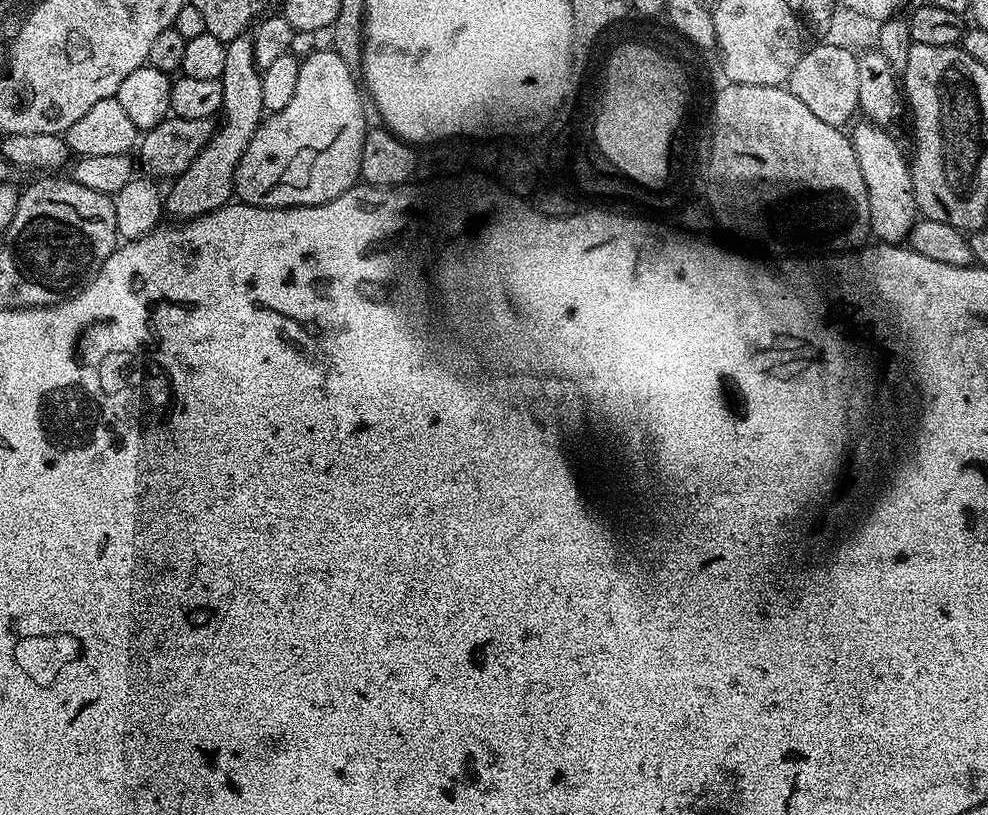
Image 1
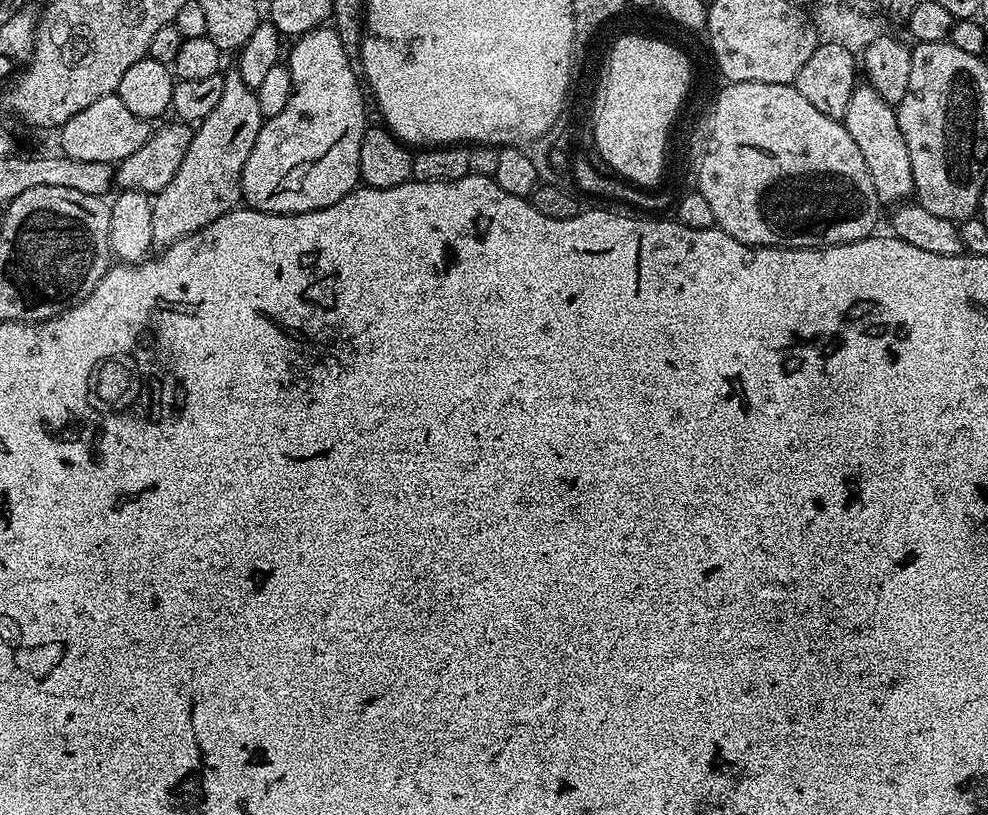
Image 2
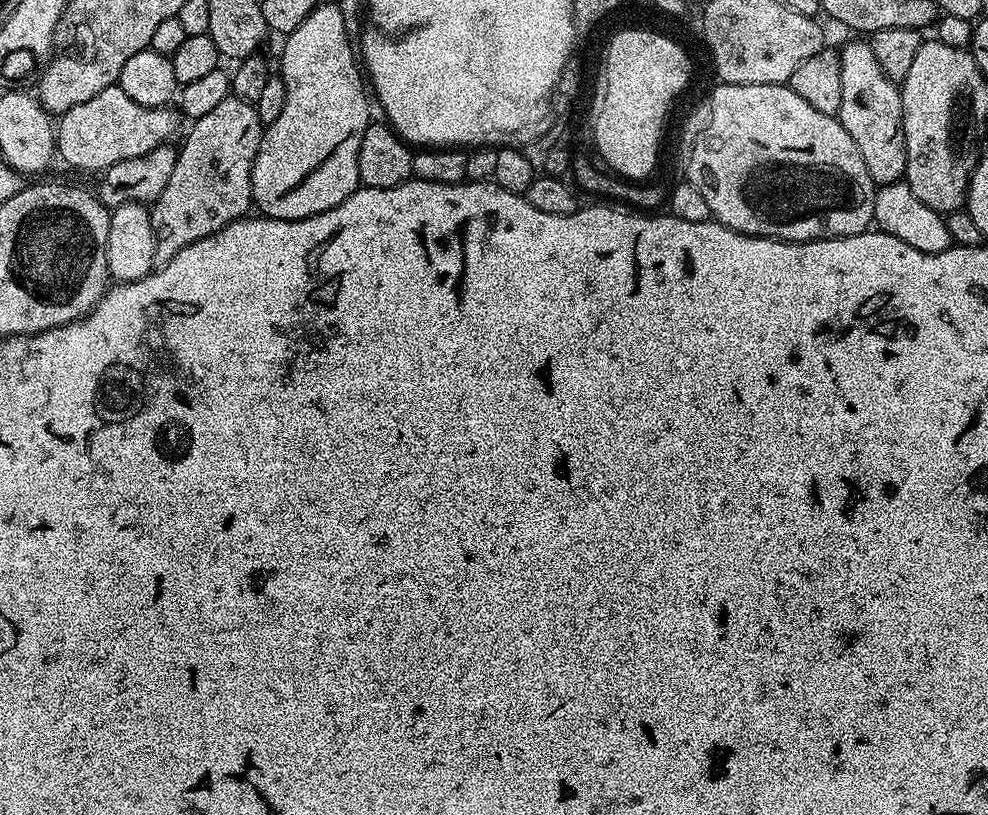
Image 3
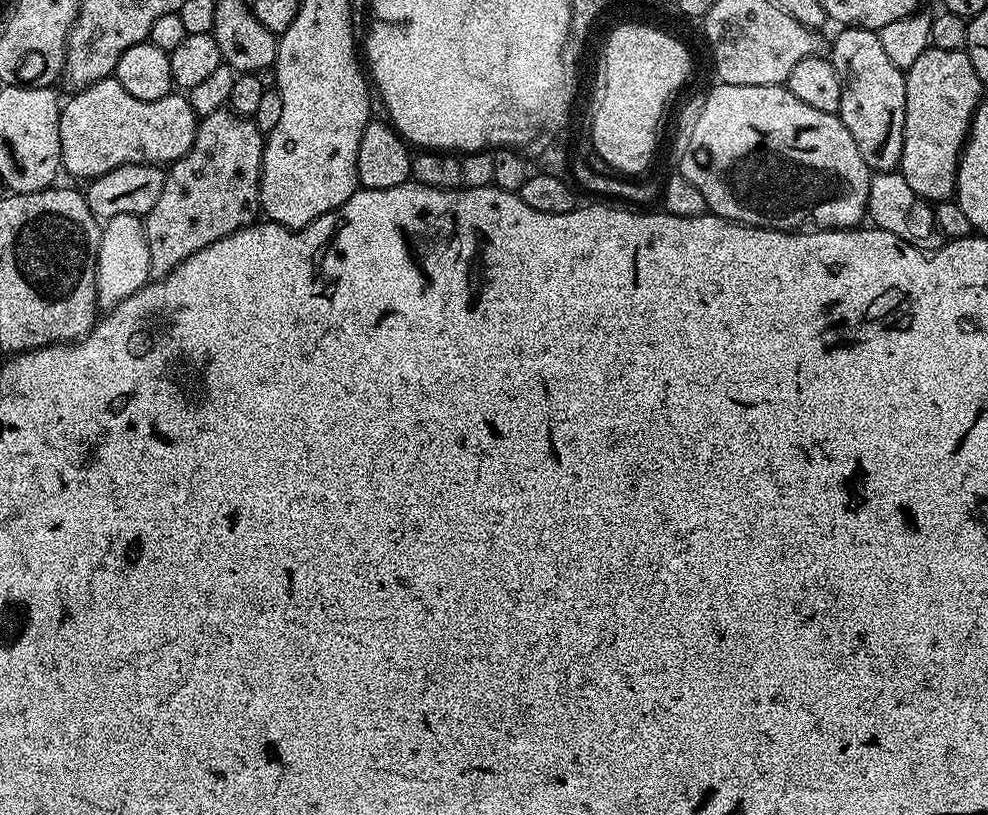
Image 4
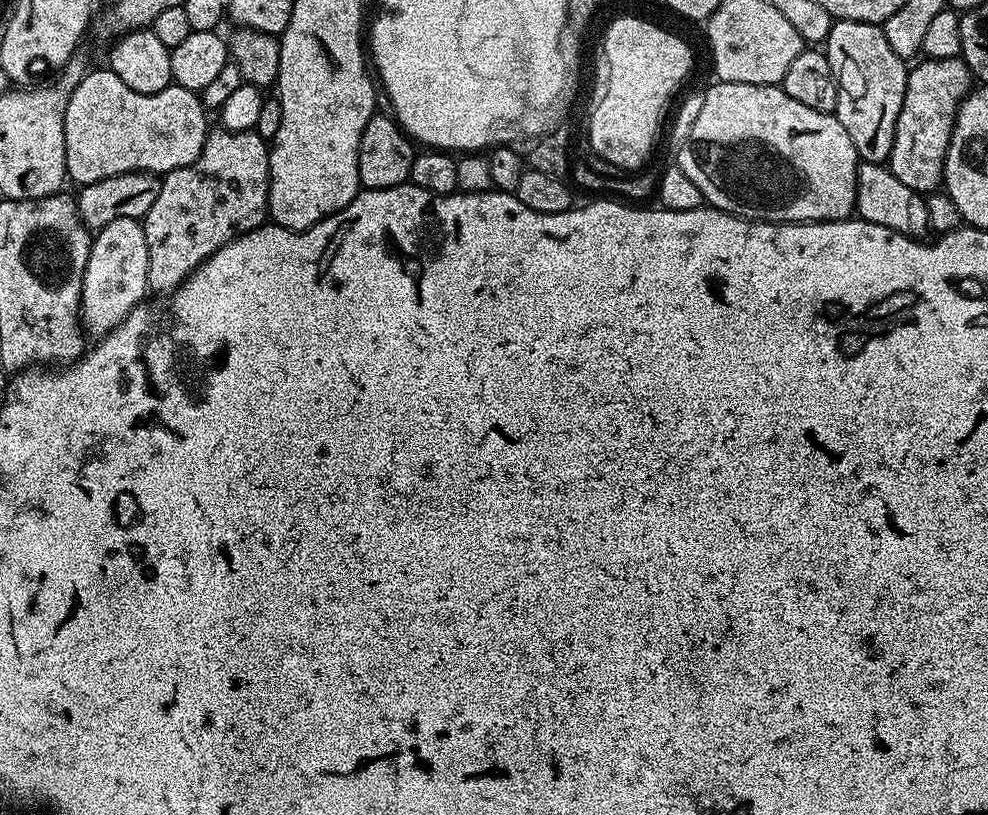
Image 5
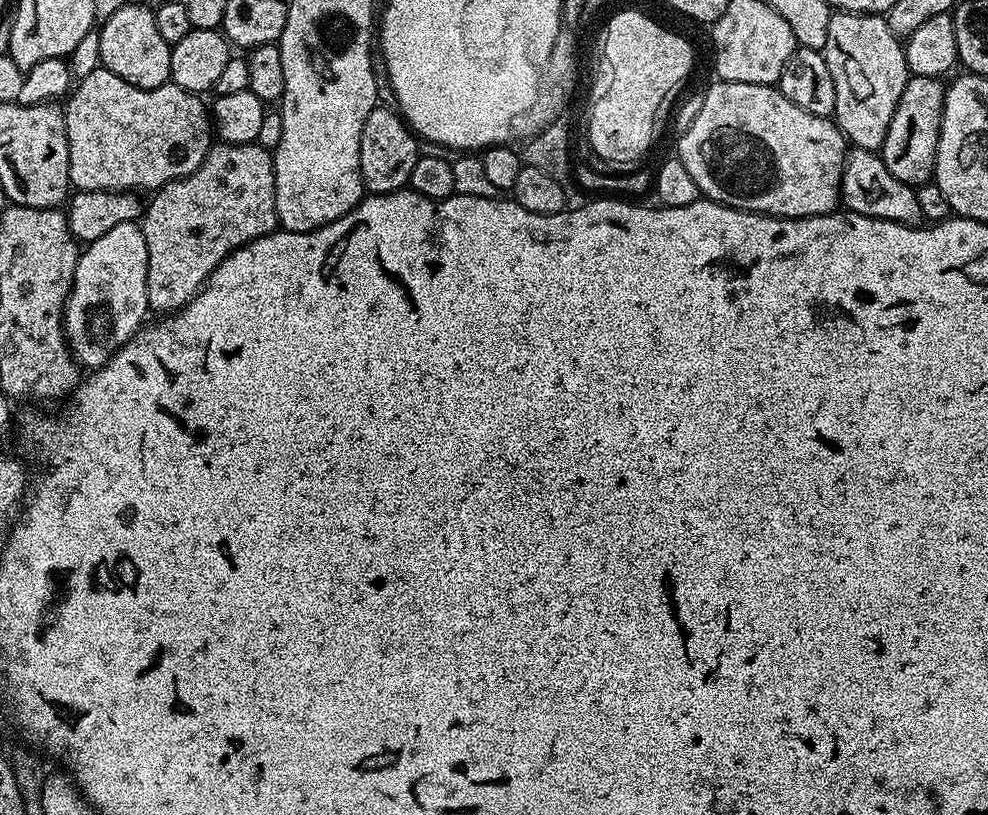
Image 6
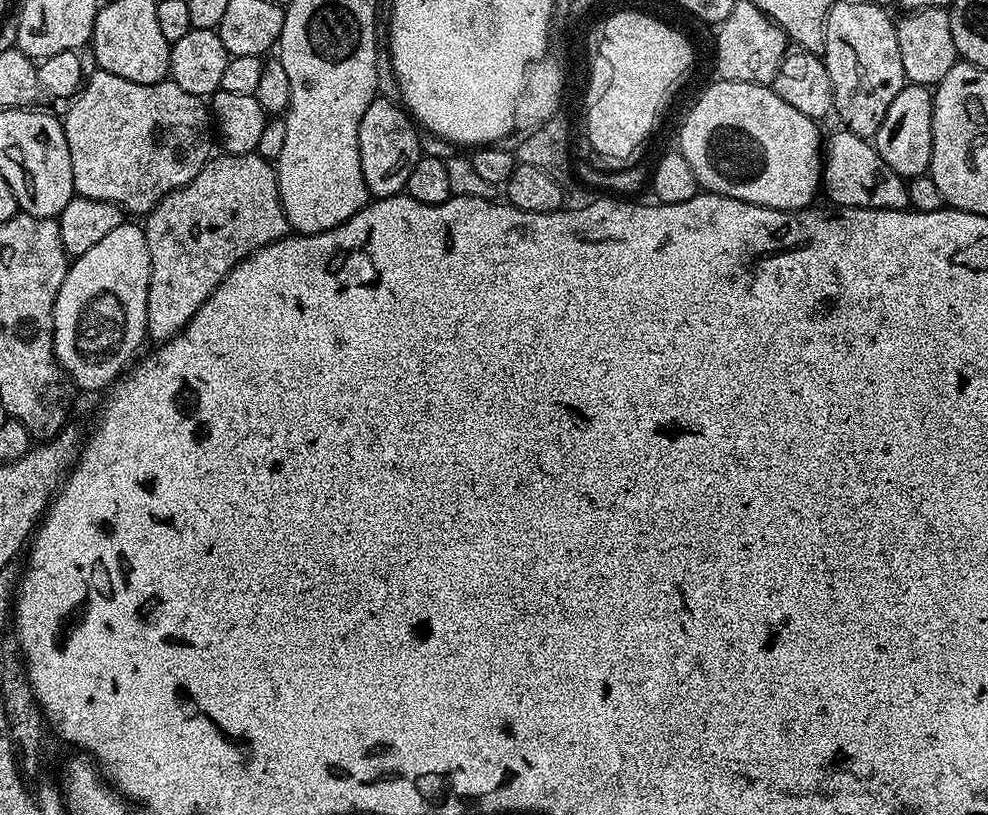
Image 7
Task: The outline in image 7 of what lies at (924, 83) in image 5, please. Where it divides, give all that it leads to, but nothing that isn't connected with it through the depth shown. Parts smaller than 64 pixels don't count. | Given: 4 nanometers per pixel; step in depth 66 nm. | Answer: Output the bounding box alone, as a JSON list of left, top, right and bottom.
[874,83,932,178]

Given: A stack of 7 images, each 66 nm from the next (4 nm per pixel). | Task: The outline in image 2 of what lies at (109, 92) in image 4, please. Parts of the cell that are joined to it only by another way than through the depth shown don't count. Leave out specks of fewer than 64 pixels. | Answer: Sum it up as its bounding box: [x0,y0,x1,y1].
[59,94,149,166]

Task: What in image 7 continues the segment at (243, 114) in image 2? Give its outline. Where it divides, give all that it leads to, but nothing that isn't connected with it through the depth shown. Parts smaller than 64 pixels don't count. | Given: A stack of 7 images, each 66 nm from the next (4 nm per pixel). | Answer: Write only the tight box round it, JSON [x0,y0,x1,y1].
[142,152,290,342]

